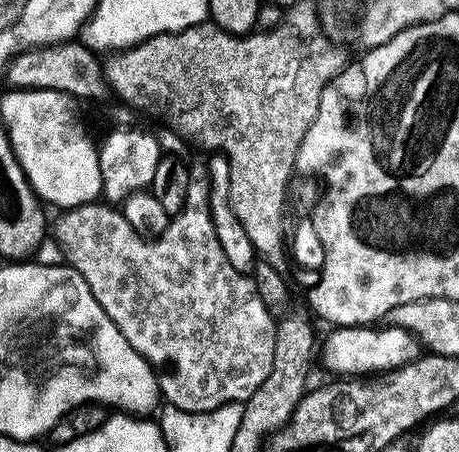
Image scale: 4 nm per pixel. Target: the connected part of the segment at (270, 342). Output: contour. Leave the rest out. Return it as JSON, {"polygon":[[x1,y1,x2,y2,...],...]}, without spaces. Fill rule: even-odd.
{"polygon":[[205,163,189,165,190,181,188,182,188,198,186,206,167,223,165,231,157,238,150,238,141,235,128,222,125,211,116,209,106,202,95,202,92,204,81,204,75,208,68,208,57,213,58,221,53,221,52,238,60,246,65,263,74,268,82,277,84,282,88,282,88,290,100,302,104,314,116,322,116,326,128,338,132,347,138,349,151,365,160,373,158,376,158,387,167,405,179,408,185,412,196,412,209,409,211,406,219,404,229,404,231,402,244,402,268,378,272,370,272,354,276,350,276,320,271,309,266,307,266,303,260,298,256,290,253,279,247,273,236,270,232,262,224,255,224,250,220,246,220,238,216,238,216,228,212,226,210,217,210,177]]}

